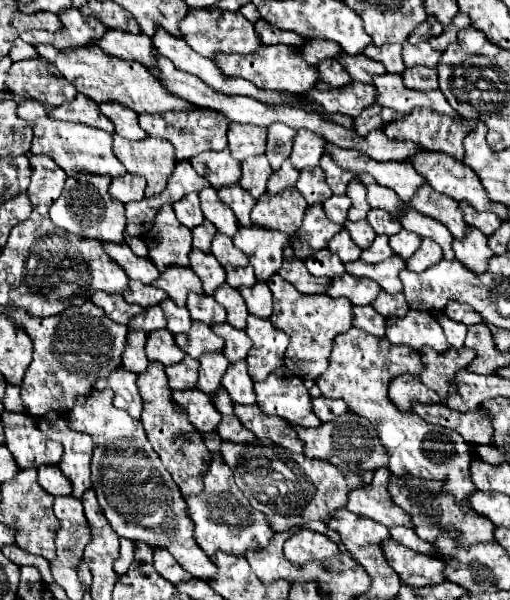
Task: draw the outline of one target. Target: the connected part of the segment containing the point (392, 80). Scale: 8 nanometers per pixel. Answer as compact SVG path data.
M382 74L372 82L376 86L376 102L380 106L388 106L400 114L410 114L414 108L432 108L434 112L446 114L454 120L462 120L452 106L448 106L444 94L440 90L408 90L402 82L402 74Z

